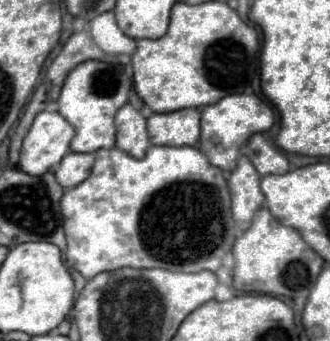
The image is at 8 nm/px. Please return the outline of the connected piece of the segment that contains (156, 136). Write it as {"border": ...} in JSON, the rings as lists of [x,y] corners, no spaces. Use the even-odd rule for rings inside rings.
{"border":[[[183,108],[169,114],[151,114],[147,132],[151,144],[195,146],[199,142],[199,108]]]}

